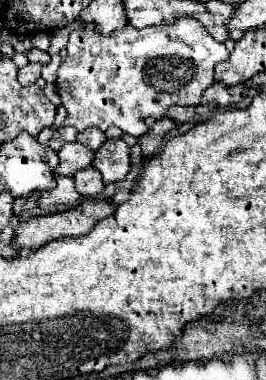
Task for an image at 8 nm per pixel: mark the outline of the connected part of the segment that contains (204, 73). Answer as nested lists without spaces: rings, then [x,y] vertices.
[[[178,18],[174,24],[148,26],[142,30],[126,24],[126,28],[116,30],[110,36],[100,34],[94,22],[82,24],[82,28],[76,28],[70,34],[68,54],[58,68],[56,88],[62,98],[62,106],[68,112],[64,126],[74,126],[78,132],[92,126],[106,132],[110,126],[118,126],[122,132],[142,136],[148,130],[144,118],[162,118],[174,104],[196,106],[202,92],[214,82],[214,66],[226,60],[228,54],[226,46],[216,42],[194,18]]]

